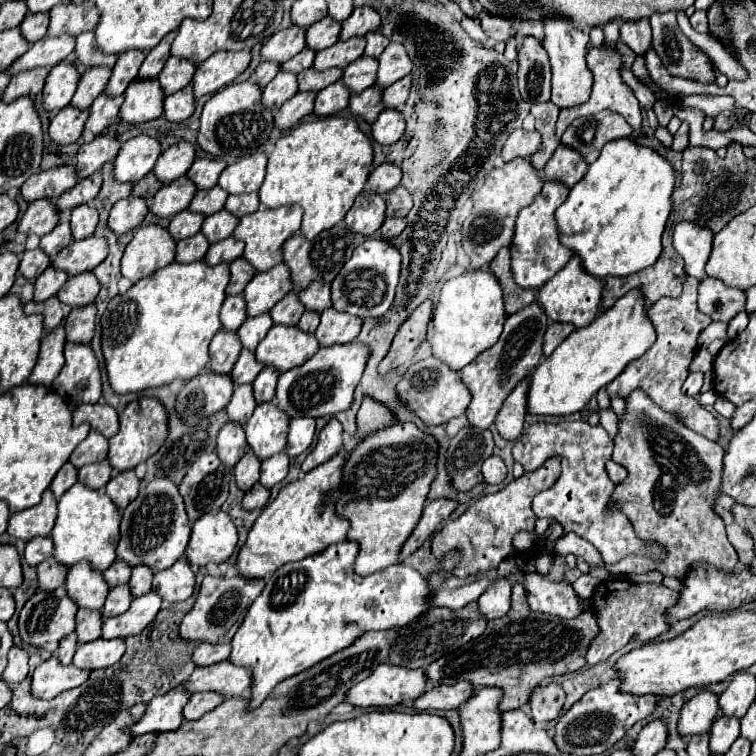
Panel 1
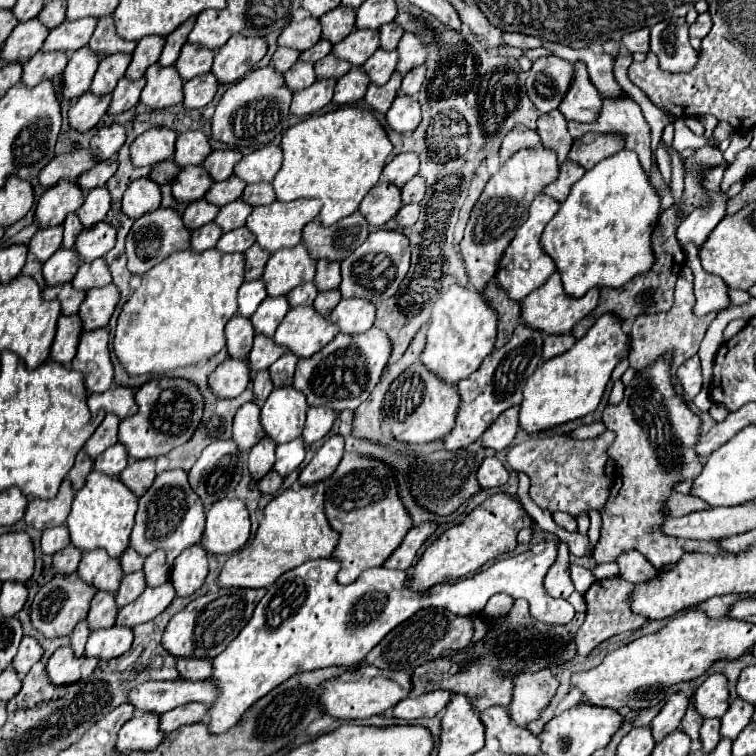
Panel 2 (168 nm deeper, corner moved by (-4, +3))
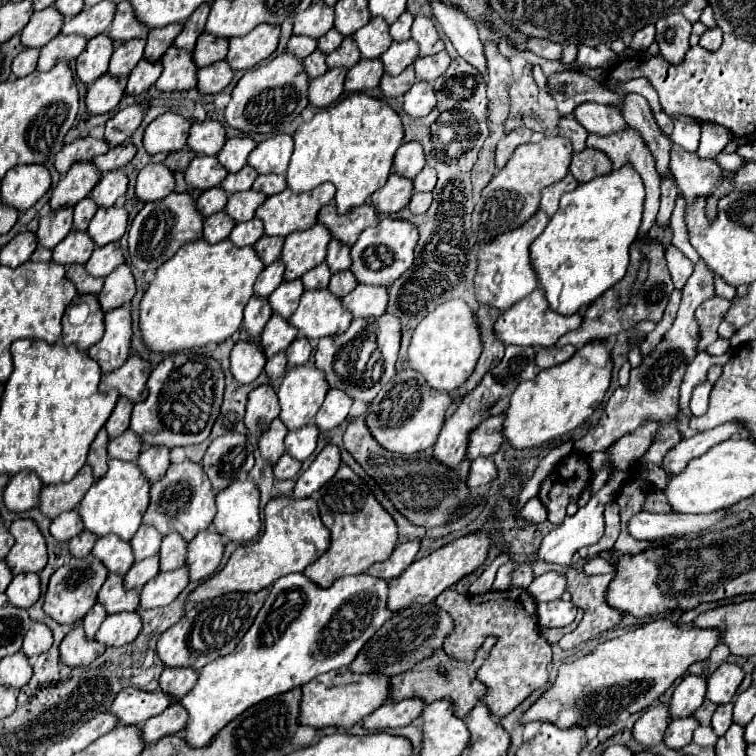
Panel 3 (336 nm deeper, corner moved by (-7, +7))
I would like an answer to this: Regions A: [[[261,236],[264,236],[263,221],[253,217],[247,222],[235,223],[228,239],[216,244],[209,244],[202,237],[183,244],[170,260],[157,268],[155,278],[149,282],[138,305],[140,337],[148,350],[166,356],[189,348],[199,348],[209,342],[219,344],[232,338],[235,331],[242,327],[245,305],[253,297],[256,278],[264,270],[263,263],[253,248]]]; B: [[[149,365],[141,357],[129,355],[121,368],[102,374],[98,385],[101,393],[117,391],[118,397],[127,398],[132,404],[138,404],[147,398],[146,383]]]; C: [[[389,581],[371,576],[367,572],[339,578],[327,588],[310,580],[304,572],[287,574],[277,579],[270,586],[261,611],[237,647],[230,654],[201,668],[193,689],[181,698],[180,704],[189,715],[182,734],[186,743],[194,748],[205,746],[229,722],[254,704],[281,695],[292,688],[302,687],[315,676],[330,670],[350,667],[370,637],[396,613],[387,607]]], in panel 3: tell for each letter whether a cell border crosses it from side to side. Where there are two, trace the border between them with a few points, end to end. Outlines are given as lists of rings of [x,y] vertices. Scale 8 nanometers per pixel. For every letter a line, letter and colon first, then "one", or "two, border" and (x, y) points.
A: two, border (228, 239), (237, 246), (252, 246)
B: one
C: one

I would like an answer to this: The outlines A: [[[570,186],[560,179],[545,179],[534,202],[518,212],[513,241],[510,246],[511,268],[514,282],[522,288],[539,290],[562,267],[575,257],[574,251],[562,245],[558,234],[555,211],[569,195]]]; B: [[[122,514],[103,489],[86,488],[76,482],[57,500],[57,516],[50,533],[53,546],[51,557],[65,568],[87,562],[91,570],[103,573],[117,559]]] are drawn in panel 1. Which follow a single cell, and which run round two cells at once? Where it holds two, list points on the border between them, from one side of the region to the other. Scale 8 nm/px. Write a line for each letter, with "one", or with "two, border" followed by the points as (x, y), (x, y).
A: one
B: one

